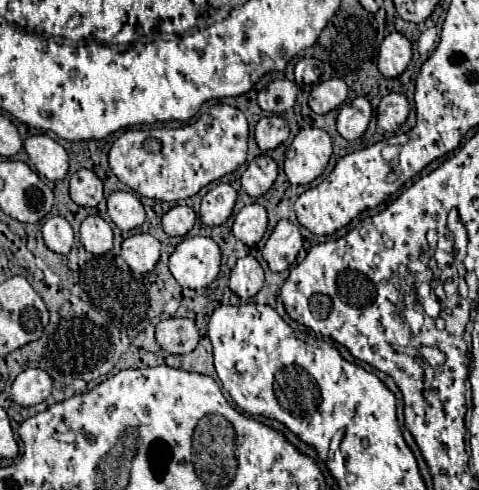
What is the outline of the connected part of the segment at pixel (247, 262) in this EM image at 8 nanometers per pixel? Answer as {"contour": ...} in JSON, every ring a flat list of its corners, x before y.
{"contour":[[252,256,240,258,230,274,228,286,242,300,248,300,254,294,258,294,260,288,264,286,264,270,258,264,258,260]]}

